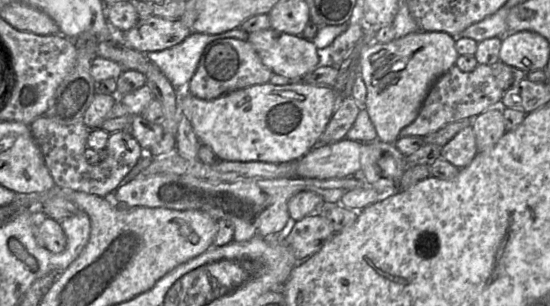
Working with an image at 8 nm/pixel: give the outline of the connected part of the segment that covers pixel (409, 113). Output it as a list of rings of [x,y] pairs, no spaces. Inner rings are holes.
[[[419,31],[389,43],[373,42],[362,51],[361,77],[367,88],[364,108],[379,140],[396,142],[400,131],[418,116],[435,81],[455,65],[458,57],[455,38],[444,32]]]

